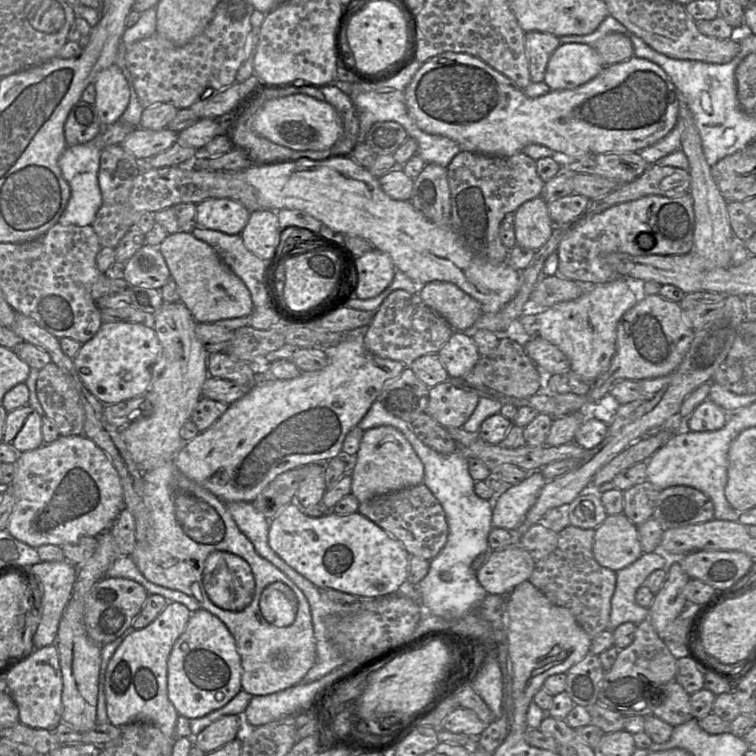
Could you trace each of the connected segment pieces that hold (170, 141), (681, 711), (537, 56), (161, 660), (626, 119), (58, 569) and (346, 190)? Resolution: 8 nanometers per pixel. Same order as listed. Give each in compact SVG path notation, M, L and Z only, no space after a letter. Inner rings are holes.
M135 128L119 145L136 159L148 159L177 143L178 133L168 128Z
M676 680L668 682L664 700L653 709L653 715L674 727L691 720L690 695Z
M540 31L525 33L525 50L532 82L544 81L549 58L559 45L560 39L554 34Z
M170 601L149 625L134 630L118 646L108 663L104 682L111 724L119 727L134 721L148 721L158 726L166 737L176 739L179 713L168 697L168 656L191 613L183 603Z
M444 52L422 63L406 88L405 98L411 118L422 131L450 138L460 145L461 150L499 157L508 157L522 152L530 144L544 145L555 151L559 157L563 157L563 160L586 154L638 152L668 135L676 127L679 118L678 92L667 73L656 63L636 56L632 56L623 62L605 66L596 77L574 89L551 90L542 96L530 98L514 81L481 59L466 53Z
M64 560L41 561L40 563L25 569L36 589L36 610L38 612L38 618L34 628L33 645L37 651L38 648L55 643L59 622L72 594L78 567L71 562Z
M344 156L344 157L332 157L325 160L312 160L310 158L300 158L296 159L295 161L277 164L272 166L265 166L265 167L251 167L245 168L239 171L227 171L227 172L234 172L238 173L238 179L241 181L245 181L256 190L259 203L261 208L269 209L273 211L278 211L280 209L298 209L308 213L309 215L313 216L317 220L319 220L323 225L329 227L335 232L358 236L368 240L373 248L385 252L389 254L391 257L396 269L405 273L411 280L416 282L418 285L423 285L428 282L432 281L444 281L450 282L458 286L461 290L465 293L473 297L477 300L481 305L481 310L483 313L496 313L500 311L507 302L517 293L520 287L520 272L513 267L511 267L508 262L503 262L499 265L490 264L478 257L476 257L461 241L458 237L457 233L454 231L451 225L438 225L428 218L426 218L420 211L418 211L410 201L400 201L390 198L385 192L382 190L378 178L373 176L368 169L359 165L351 156Z

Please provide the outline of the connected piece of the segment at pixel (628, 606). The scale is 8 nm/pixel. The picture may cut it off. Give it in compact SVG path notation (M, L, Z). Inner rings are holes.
M659 548L654 552L642 553L632 564L616 571L616 586L611 599L609 630L625 622L639 624L649 619L649 608L636 602L636 592L644 585L647 577L657 569L666 569L670 557Z

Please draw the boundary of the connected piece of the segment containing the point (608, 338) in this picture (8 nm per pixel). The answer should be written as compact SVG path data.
M619 277L583 291L576 299L556 303L547 310L521 315L520 324L532 338L543 338L556 345L569 359L570 370L593 383L606 371L616 351L617 325L637 300L628 281Z

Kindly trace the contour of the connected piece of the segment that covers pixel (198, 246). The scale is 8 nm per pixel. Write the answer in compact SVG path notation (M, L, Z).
M178 231L168 234L158 248L168 266L171 278L177 284L180 301L189 309L197 323L214 323L252 314L254 305L249 289L209 244L197 239L191 232Z

